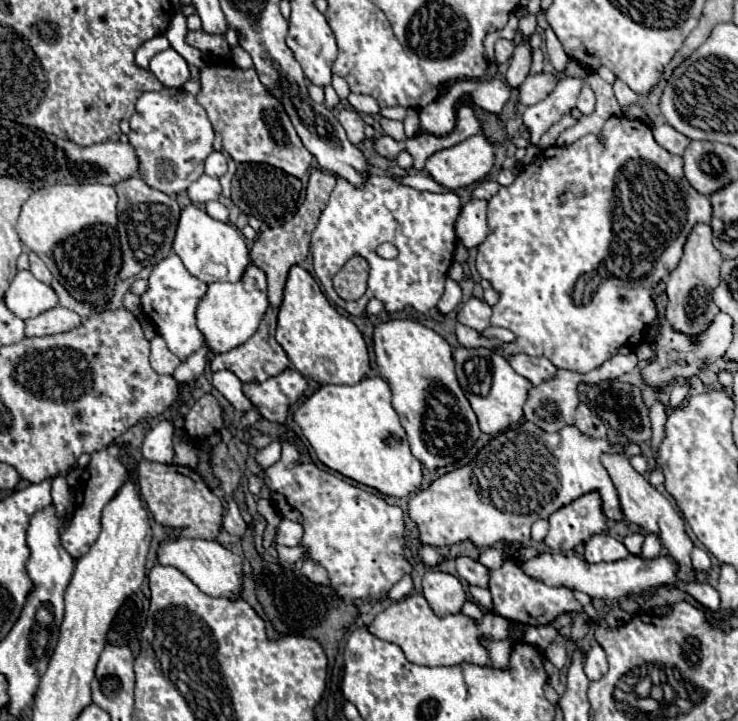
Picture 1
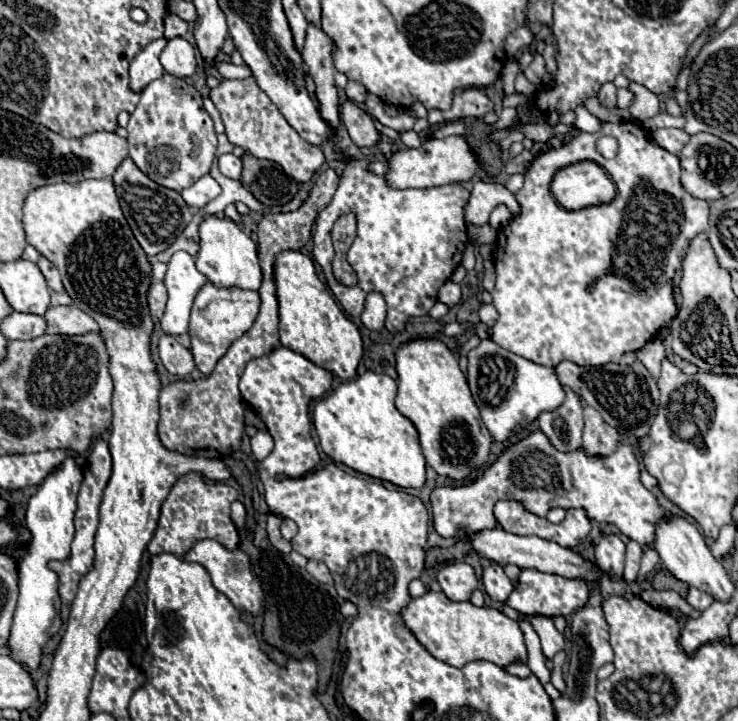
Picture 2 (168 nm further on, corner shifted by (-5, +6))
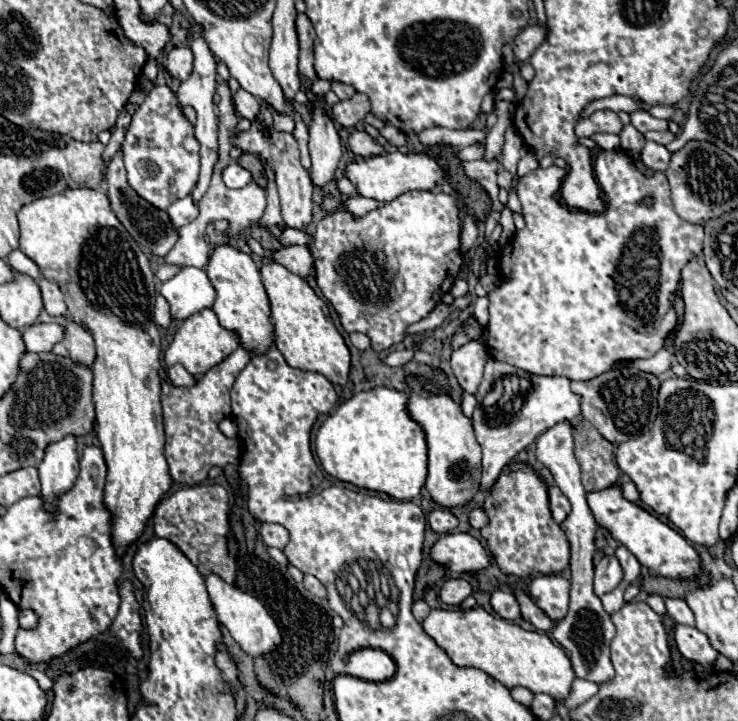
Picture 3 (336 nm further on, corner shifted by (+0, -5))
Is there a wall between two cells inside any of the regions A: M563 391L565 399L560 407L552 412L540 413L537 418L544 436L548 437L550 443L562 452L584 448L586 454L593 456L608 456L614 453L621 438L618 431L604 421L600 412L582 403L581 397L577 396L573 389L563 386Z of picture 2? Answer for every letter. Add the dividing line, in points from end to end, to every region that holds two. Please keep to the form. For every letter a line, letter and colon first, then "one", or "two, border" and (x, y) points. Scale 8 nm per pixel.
A: two, border (584, 404), (582, 406), (583, 447)

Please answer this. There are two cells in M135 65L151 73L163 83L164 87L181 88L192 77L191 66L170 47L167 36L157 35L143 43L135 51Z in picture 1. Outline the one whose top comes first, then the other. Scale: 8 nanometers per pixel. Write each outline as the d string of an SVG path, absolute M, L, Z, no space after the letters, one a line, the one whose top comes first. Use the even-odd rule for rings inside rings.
M164 34L149 39L135 51L135 65L141 69L150 70L151 58L160 51L165 51L168 47L170 47L170 44Z
M173 47L155 54L150 61L150 70L164 87L169 88L181 88L192 77L192 73L189 74L191 66Z

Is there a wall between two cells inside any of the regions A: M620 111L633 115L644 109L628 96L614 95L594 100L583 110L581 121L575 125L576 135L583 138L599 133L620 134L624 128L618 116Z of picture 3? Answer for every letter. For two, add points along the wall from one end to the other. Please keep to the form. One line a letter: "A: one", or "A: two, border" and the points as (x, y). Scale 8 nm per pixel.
A: two, border (617, 113), (610, 109), (600, 109), (582, 117)

